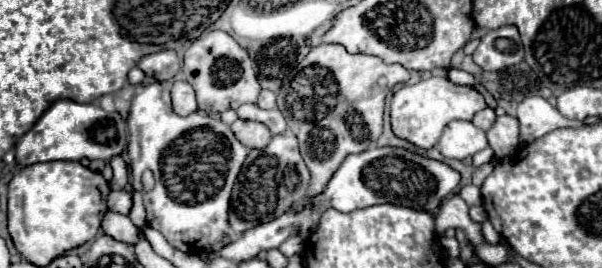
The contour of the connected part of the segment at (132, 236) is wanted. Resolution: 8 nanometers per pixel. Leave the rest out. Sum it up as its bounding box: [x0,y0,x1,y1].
[102,212,138,244]

